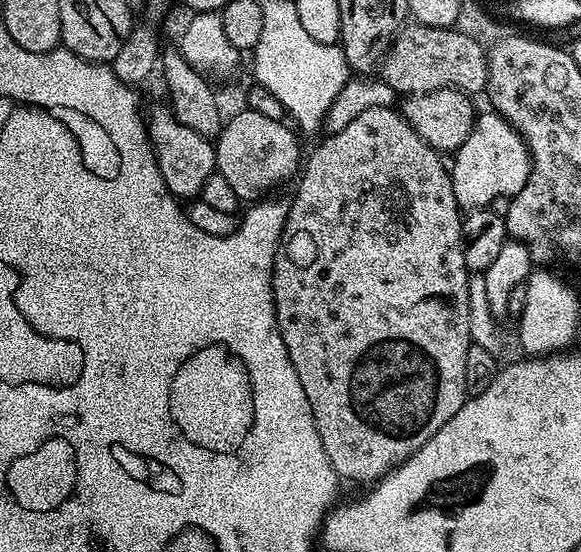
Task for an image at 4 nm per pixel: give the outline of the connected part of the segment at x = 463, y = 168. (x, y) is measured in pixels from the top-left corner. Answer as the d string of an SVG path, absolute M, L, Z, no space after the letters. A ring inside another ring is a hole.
M493 109L480 114L475 121L475 128L465 137L465 141L453 153L450 160L451 184L453 193L457 197L457 205L464 212L487 209L492 206L494 199L510 200L511 196L521 193L525 189L525 181L531 172L531 154L527 152L525 141L513 129L513 125L505 117L501 117Z

